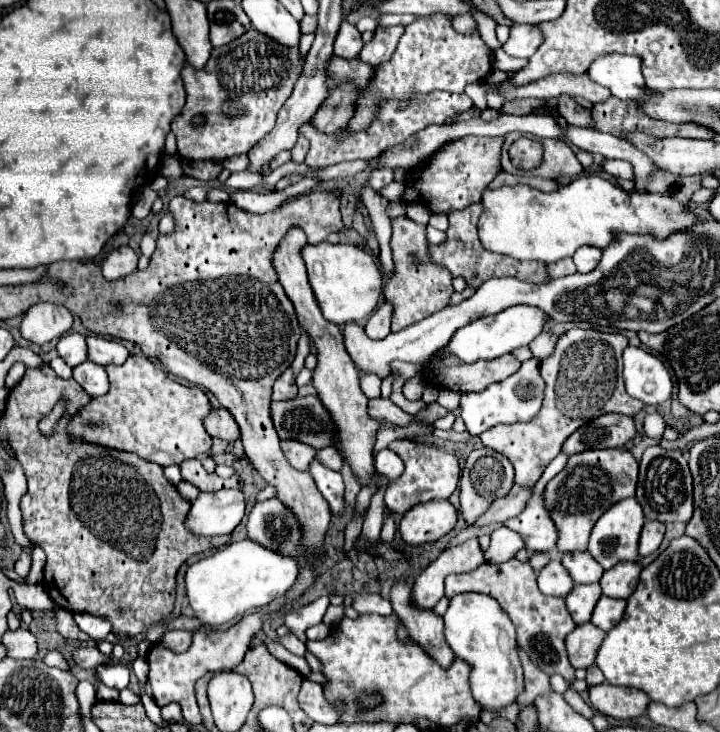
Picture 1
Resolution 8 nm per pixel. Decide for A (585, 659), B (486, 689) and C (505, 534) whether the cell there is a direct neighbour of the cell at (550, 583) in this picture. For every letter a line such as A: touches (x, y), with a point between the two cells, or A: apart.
A: apart
B: apart
C: apart

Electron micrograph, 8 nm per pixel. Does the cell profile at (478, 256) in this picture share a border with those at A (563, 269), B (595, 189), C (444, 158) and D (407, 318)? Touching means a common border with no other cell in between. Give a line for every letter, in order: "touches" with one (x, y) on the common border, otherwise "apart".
A: touches (548, 272)
B: touches (498, 251)
C: touches (463, 207)
D: touches (437, 265)

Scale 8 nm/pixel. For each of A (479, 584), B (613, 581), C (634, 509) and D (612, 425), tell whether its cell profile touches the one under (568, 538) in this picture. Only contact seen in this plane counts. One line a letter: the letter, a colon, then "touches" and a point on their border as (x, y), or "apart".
A: apart
B: apart
C: touches (602, 514)
D: touches (598, 449)

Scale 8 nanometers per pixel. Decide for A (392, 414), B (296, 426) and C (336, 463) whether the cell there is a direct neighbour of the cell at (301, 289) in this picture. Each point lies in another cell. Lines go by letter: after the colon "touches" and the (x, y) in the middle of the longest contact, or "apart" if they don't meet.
A: touches (370, 415)
B: touches (330, 415)
C: touches (340, 451)

